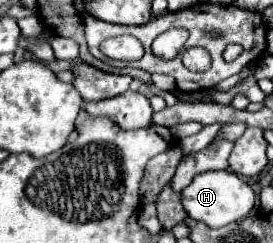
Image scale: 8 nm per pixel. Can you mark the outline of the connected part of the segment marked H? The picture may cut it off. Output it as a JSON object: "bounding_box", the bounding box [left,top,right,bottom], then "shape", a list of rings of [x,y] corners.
{"bounding_box":[181,171,255,227],"shape":[[[207,171],[193,177],[193,181],[181,191],[181,201],[187,215],[209,227],[223,227],[225,223],[245,219],[255,205],[253,189],[233,171]]]}

